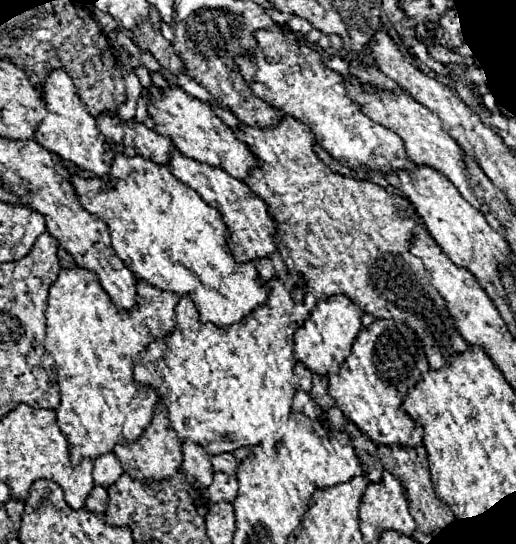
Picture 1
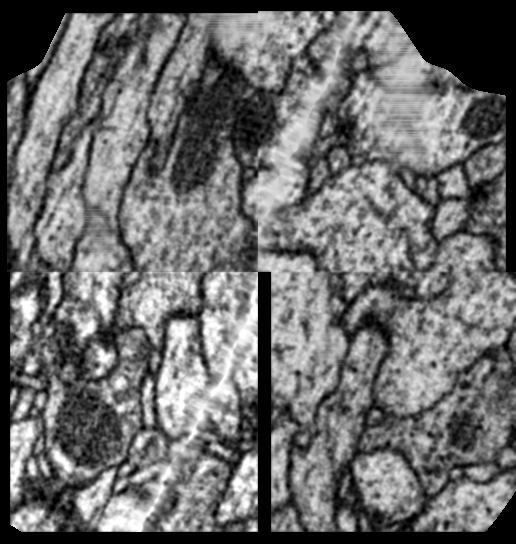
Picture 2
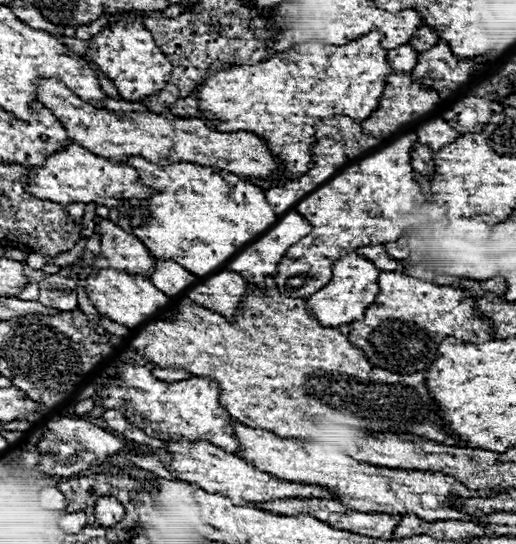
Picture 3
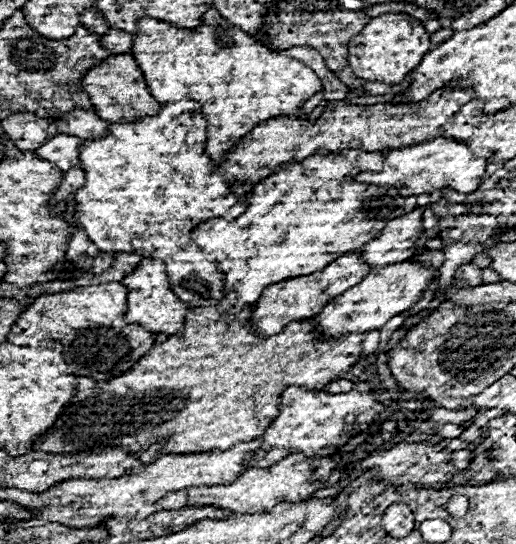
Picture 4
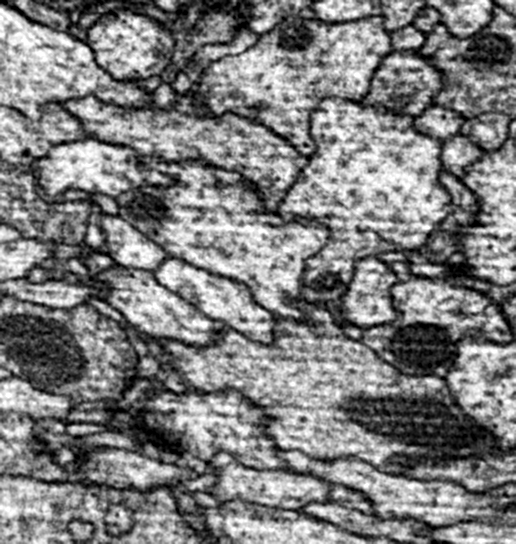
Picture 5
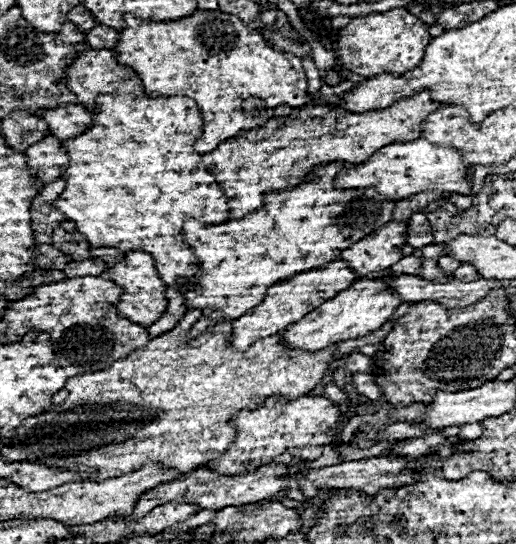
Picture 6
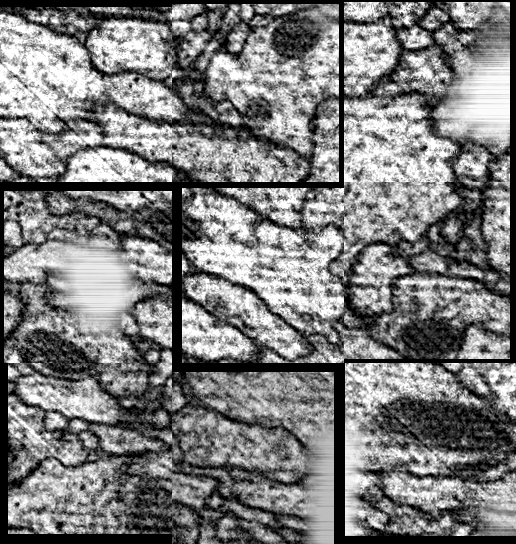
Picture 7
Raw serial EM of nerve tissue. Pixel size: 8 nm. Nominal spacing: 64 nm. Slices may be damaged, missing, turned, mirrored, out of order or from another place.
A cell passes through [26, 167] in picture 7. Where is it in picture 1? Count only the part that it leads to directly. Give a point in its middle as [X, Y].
[21, 109]

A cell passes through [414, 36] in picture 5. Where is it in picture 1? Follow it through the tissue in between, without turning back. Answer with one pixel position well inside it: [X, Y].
[108, 467]

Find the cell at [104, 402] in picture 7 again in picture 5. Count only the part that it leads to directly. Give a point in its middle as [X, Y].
[11, 395]

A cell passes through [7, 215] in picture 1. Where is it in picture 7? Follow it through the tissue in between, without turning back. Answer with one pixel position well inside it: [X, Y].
[120, 45]

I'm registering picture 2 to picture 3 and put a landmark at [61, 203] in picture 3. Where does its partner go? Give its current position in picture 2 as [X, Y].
[231, 472]

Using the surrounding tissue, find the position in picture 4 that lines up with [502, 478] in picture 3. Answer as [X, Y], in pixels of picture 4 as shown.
[9, 483]

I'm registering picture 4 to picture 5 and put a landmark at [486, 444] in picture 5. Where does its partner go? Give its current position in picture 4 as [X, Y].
[29, 444]

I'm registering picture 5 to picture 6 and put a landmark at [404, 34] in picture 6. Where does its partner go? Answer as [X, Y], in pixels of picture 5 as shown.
[111, 34]

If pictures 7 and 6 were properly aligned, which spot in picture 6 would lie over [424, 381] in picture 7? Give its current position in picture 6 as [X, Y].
[91, 389]

